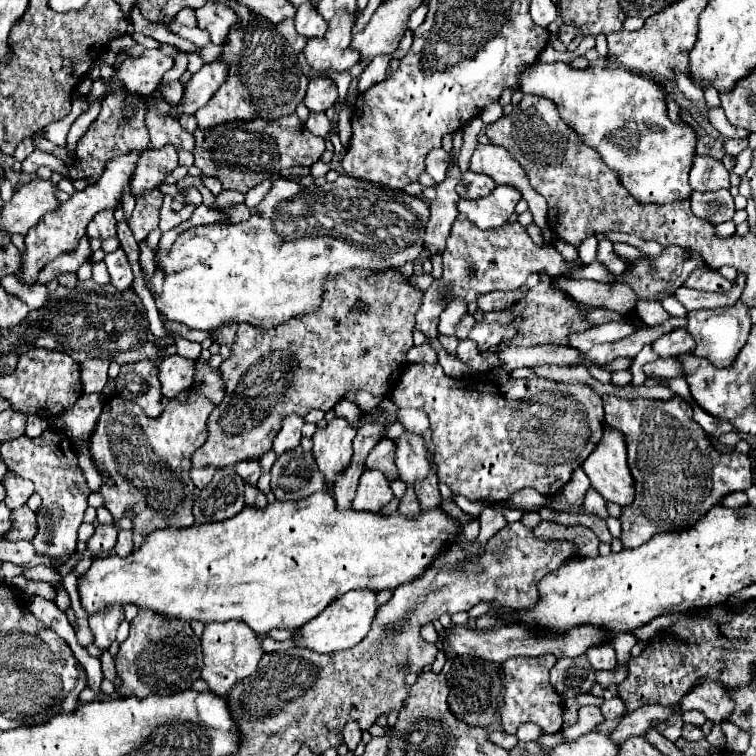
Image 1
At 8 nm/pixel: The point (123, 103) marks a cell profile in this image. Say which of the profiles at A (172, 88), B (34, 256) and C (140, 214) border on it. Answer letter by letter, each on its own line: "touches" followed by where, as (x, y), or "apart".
A: apart
B: touches (119, 156)
C: apart

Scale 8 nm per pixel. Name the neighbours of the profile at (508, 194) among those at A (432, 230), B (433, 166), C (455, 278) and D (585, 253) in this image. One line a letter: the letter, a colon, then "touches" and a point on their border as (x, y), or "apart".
A: touches (457, 206)
B: apart
C: touches (477, 225)
D: apart

